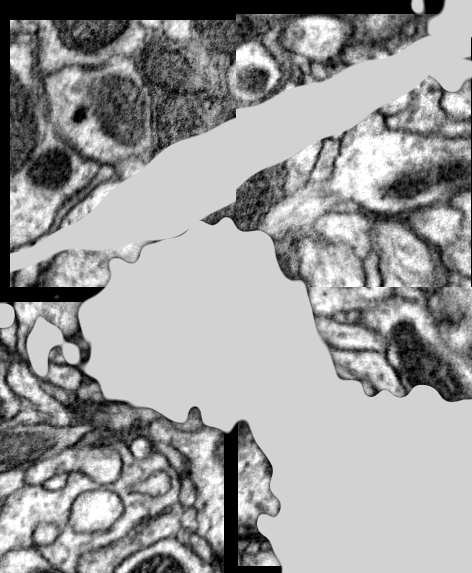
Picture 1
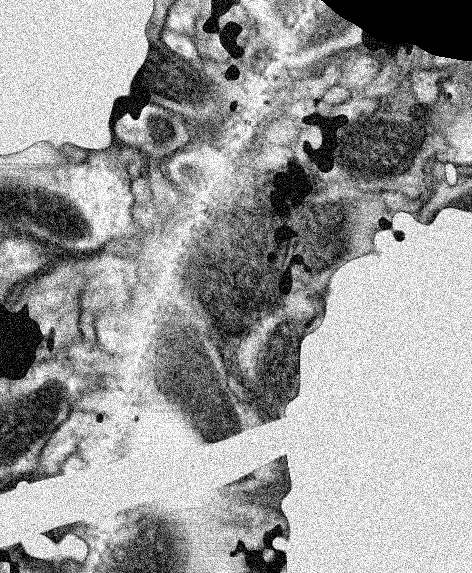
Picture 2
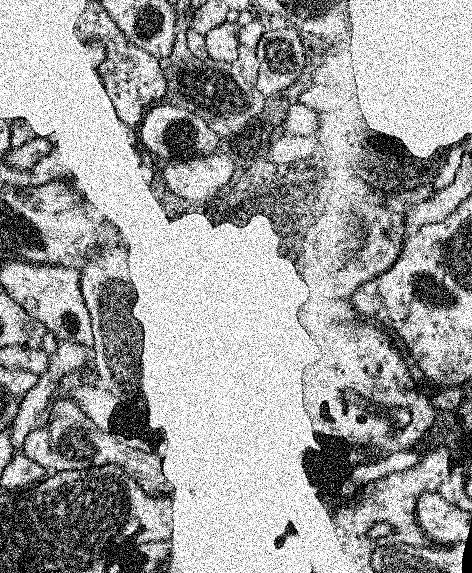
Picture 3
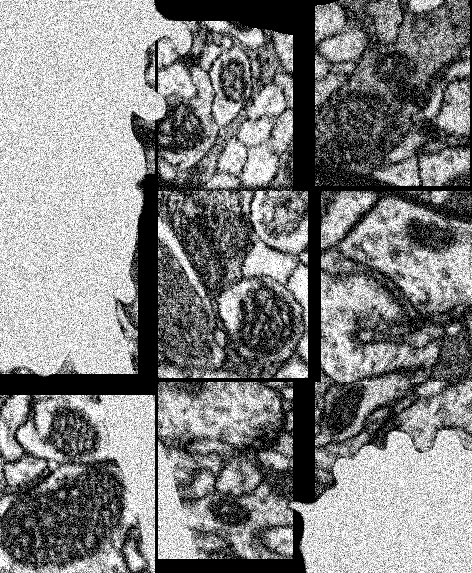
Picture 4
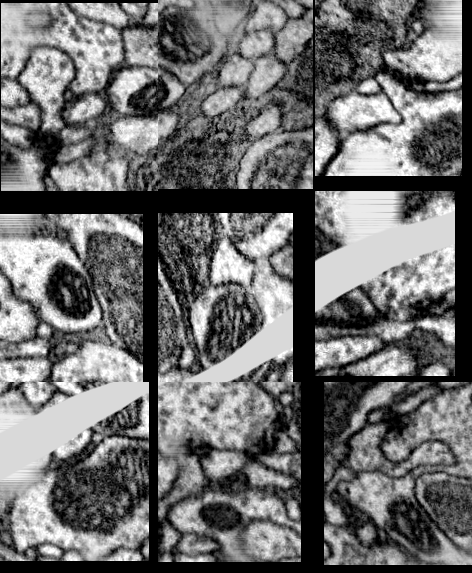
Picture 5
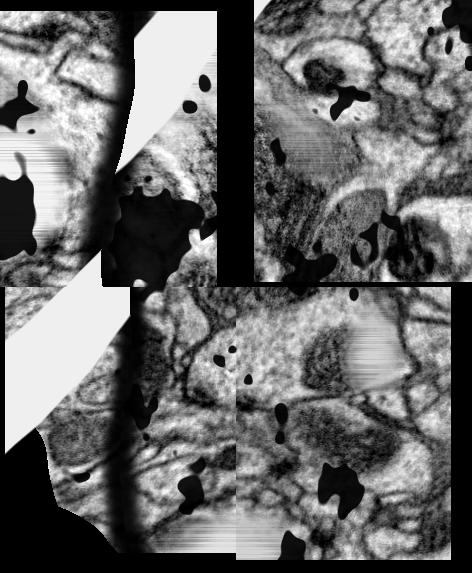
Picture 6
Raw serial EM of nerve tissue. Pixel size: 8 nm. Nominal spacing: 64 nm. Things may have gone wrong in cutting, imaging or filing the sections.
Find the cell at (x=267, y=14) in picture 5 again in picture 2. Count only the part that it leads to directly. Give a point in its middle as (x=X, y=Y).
(x=313, y=88)

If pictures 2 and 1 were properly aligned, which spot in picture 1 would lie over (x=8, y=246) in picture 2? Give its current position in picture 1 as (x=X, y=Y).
(x=456, y=216)

